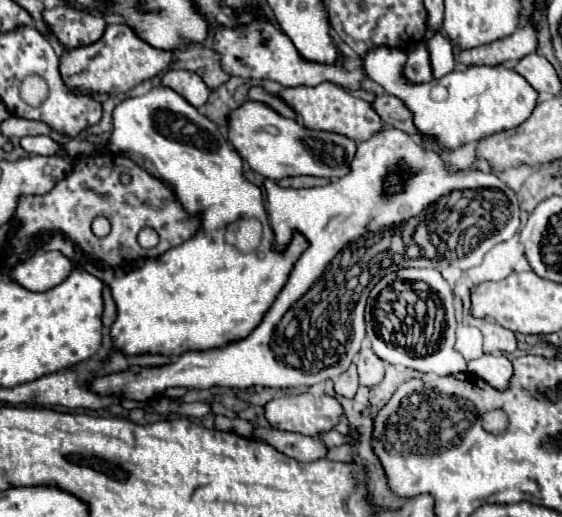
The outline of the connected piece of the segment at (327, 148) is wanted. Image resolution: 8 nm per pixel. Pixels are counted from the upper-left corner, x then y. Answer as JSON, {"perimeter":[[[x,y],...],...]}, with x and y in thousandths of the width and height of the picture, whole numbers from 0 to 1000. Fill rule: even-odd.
{"perimeter":[[[447,191],[404,222],[404,253],[429,308],[436,308],[450,331],[486,350],[532,338],[610,342],[621,335],[621,315],[635,292],[635,280],[621,265],[585,253],[553,253],[528,230],[511,230],[479,211],[479,203]]]}

